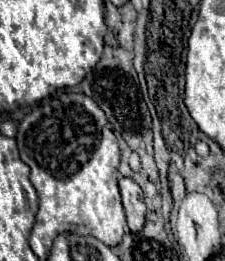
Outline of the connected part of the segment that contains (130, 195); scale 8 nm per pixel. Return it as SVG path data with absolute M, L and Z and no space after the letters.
M119 176L119 190L121 190L121 196L123 196L127 226L133 234L137 234L145 226L147 208L145 208L145 202L143 202L143 192L141 192L139 184L135 184L131 178L125 178L125 176Z

